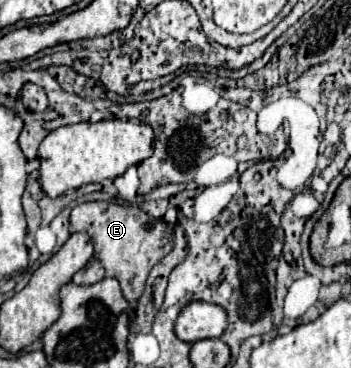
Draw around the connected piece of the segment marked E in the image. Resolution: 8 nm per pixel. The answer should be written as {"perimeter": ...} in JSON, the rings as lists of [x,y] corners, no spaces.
{"perimeter":[[[84,202],[72,208],[70,226],[74,232],[84,230],[86,234],[90,234],[94,242],[92,260],[73,276],[72,281],[89,286],[106,277],[116,278],[128,302],[136,302],[142,296],[150,270],[174,248],[174,230],[164,220],[150,218],[138,206],[120,206],[114,202]]]}

